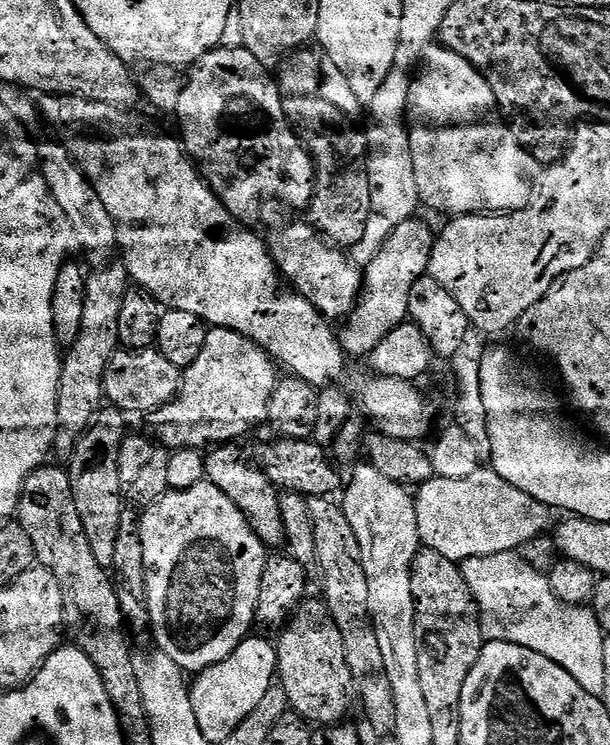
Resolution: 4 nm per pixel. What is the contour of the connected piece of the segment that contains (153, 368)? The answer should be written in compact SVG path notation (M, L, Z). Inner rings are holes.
M155 347L136 351L117 350L106 366L104 398L111 407L121 413L145 412L145 414L151 414L157 408L172 403L180 395L181 379L181 366L170 362Z

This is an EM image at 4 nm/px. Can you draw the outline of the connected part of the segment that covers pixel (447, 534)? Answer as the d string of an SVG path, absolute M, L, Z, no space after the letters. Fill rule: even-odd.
M481 466L470 478L435 475L415 489L414 499L421 545L457 562L516 552L554 524L553 509L522 494L488 466Z

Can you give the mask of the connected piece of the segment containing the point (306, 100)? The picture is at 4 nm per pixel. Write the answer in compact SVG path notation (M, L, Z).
M319 94L314 96L289 96L284 101L284 113L295 130L300 141L312 156L316 165L316 192L307 206L306 215L313 228L333 246L351 250L361 241L365 233L366 222L370 213L370 181L365 172L365 160L368 156L368 146L365 133L355 128L353 121L338 106L330 106Z

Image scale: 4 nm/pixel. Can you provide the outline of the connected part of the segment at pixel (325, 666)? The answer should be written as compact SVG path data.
M320 598L301 600L280 634L280 641L277 639L274 644L276 671L279 683L284 683L287 707L312 726L335 726L347 721L352 704L354 708L354 685L350 666L346 666L342 634L328 612L327 604Z

